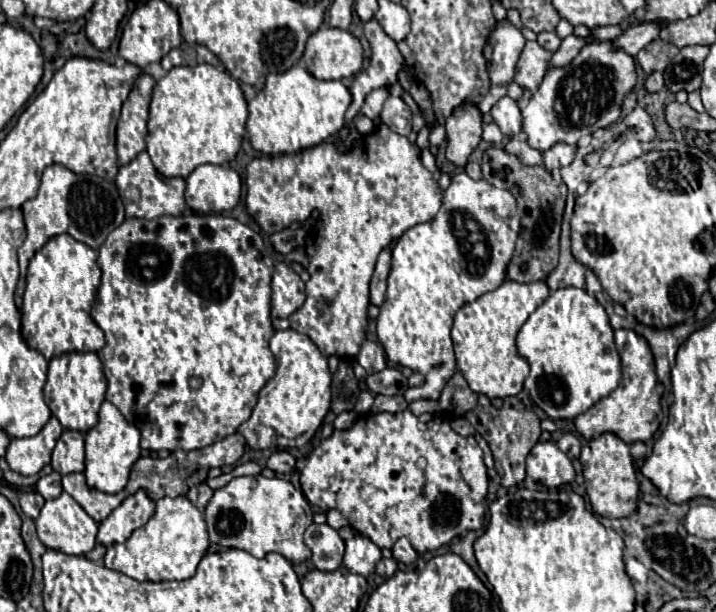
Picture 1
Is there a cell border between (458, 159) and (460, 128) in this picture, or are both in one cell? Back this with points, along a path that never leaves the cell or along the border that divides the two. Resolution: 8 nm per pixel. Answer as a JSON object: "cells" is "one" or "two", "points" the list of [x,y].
{"cells":"one","points":[[456,144]]}

